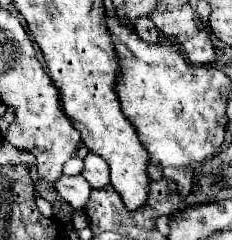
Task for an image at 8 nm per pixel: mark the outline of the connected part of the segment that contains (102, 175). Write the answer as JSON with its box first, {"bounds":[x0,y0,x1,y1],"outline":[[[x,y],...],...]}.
{"bounds":[82,154,110,188],"outline":[[[88,154],[84,158],[84,170],[82,176],[90,182],[92,188],[106,188],[110,184],[110,172],[108,172],[108,164],[104,158],[100,158],[98,154]]]}

